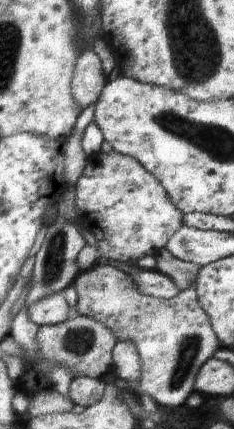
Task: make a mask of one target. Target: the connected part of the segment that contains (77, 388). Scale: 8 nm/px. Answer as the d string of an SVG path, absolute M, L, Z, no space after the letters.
M115 369L104 375L103 379L76 377L71 380L69 388L69 398L74 404L81 405L82 407L91 407L99 403L102 396L105 395L106 382L105 381L118 381L115 375Z

